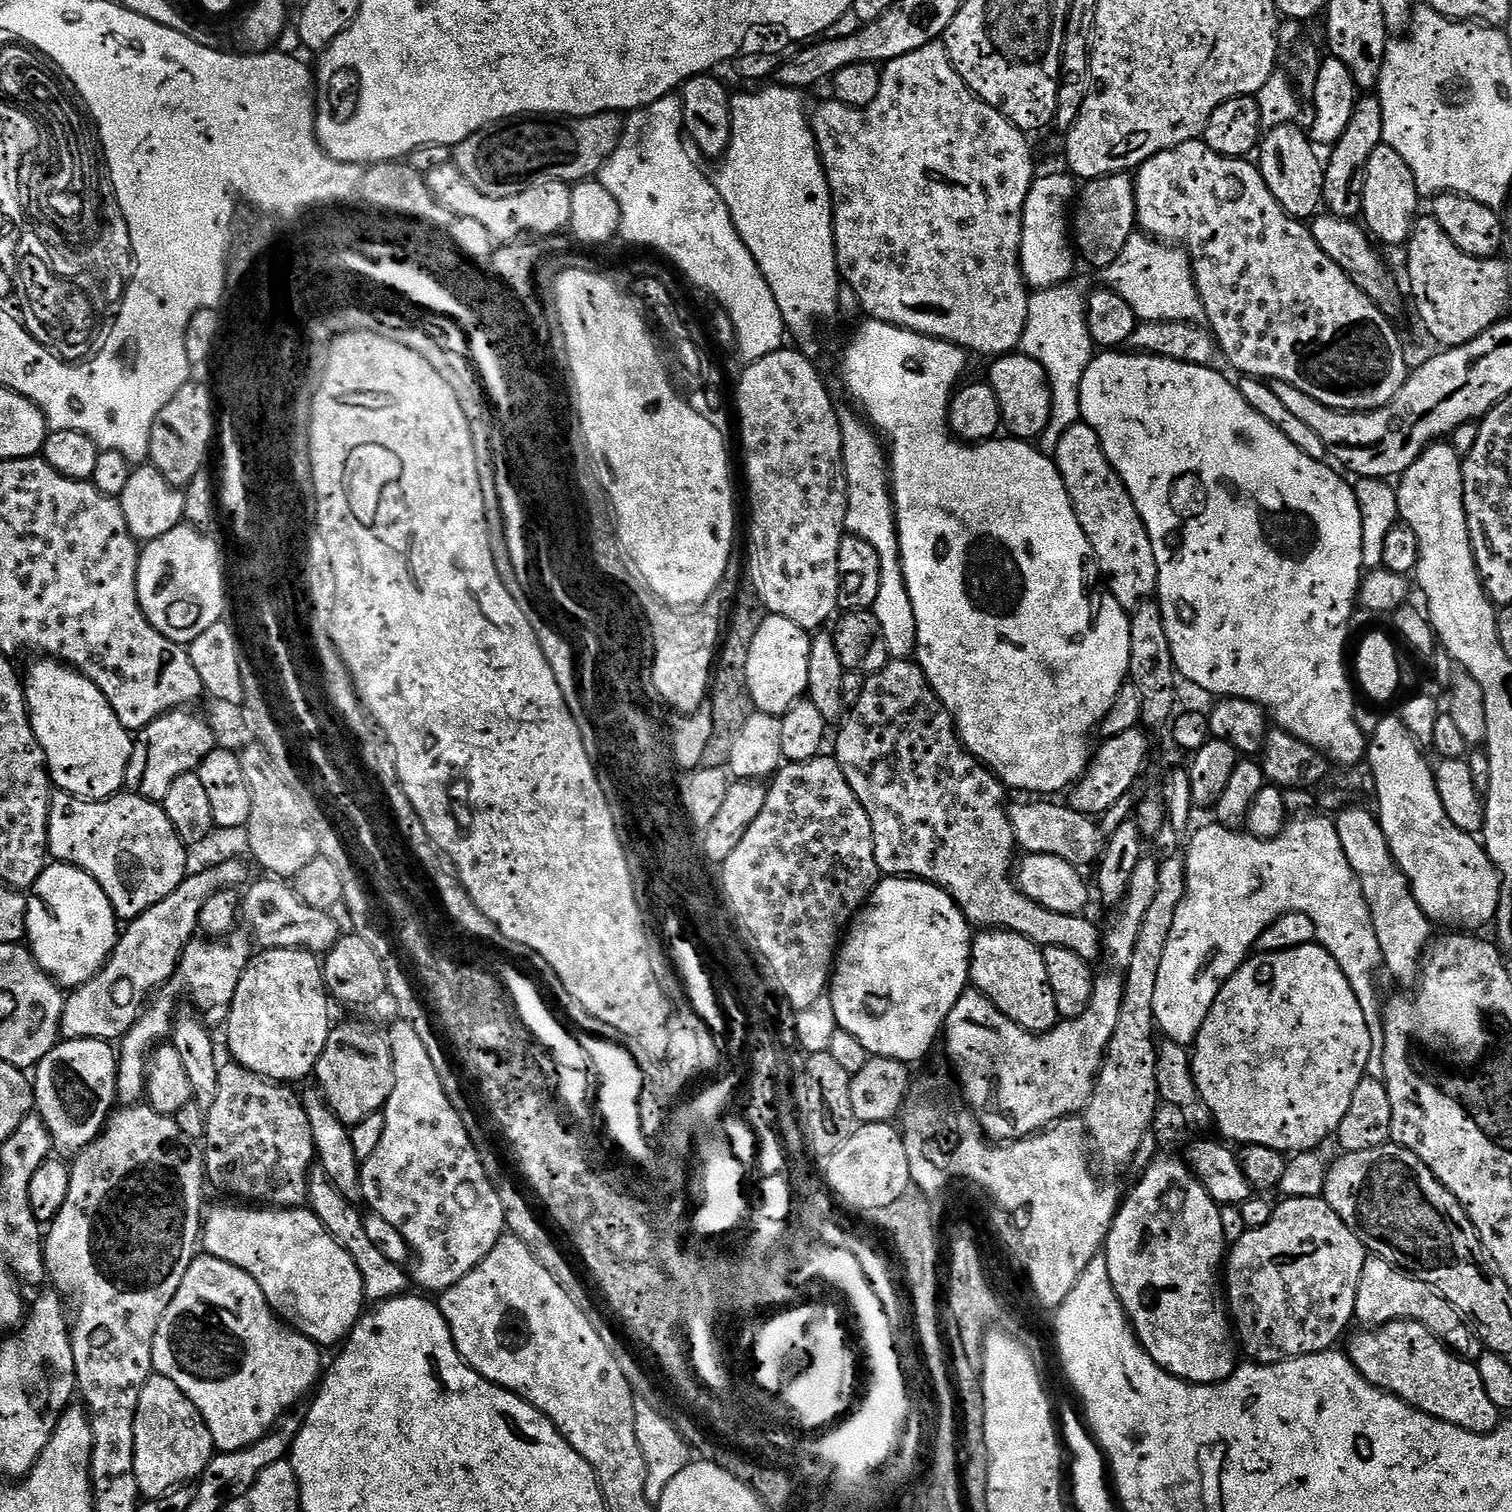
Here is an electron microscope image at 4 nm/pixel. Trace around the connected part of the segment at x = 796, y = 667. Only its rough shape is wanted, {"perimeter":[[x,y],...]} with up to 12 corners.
{"perimeter":[[765,615],[746,658],[757,712],[782,717],[808,691],[812,636]]}

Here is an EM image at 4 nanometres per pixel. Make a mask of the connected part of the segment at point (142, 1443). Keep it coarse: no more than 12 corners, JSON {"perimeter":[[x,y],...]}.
{"perimeter":[[152,1375],[134,1418],[141,1497],[199,1481],[212,1435],[194,1402]]}

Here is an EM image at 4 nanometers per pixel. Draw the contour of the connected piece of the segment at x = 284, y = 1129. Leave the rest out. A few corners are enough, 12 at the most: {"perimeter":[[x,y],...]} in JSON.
{"perimeter":[[220,1064],[204,1174],[225,1197],[301,1207],[310,1118],[291,1087]]}

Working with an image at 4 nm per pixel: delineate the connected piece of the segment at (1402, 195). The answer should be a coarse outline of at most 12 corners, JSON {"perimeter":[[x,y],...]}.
{"perimeter":[[1398,150],[1366,162],[1363,227],[1403,245],[1422,197]]}

